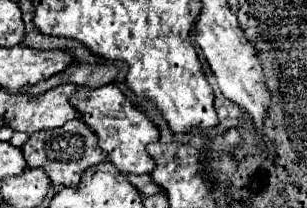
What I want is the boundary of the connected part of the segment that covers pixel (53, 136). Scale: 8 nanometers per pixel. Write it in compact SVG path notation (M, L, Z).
M72 119L72 121L64 123L62 127L30 135L30 139L22 147L22 153L24 153L26 165L30 169L42 167L46 171L48 179L52 181L52 185L64 185L64 187L76 187L80 183L82 173L88 167L98 165L108 159L108 157L104 157L104 151L100 149L94 131L80 119Z

